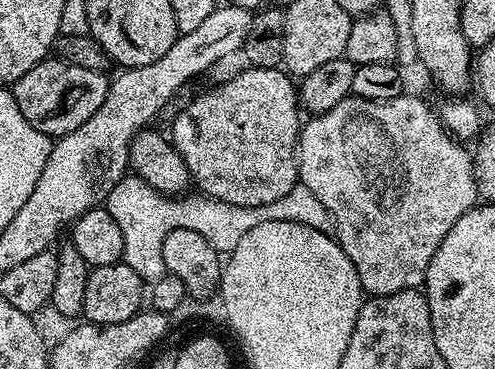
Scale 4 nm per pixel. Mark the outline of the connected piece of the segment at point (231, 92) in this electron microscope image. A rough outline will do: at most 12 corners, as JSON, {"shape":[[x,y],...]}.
{"shape":[[280,68],[176,112],[205,196],[262,206],[298,183],[302,109]]}

